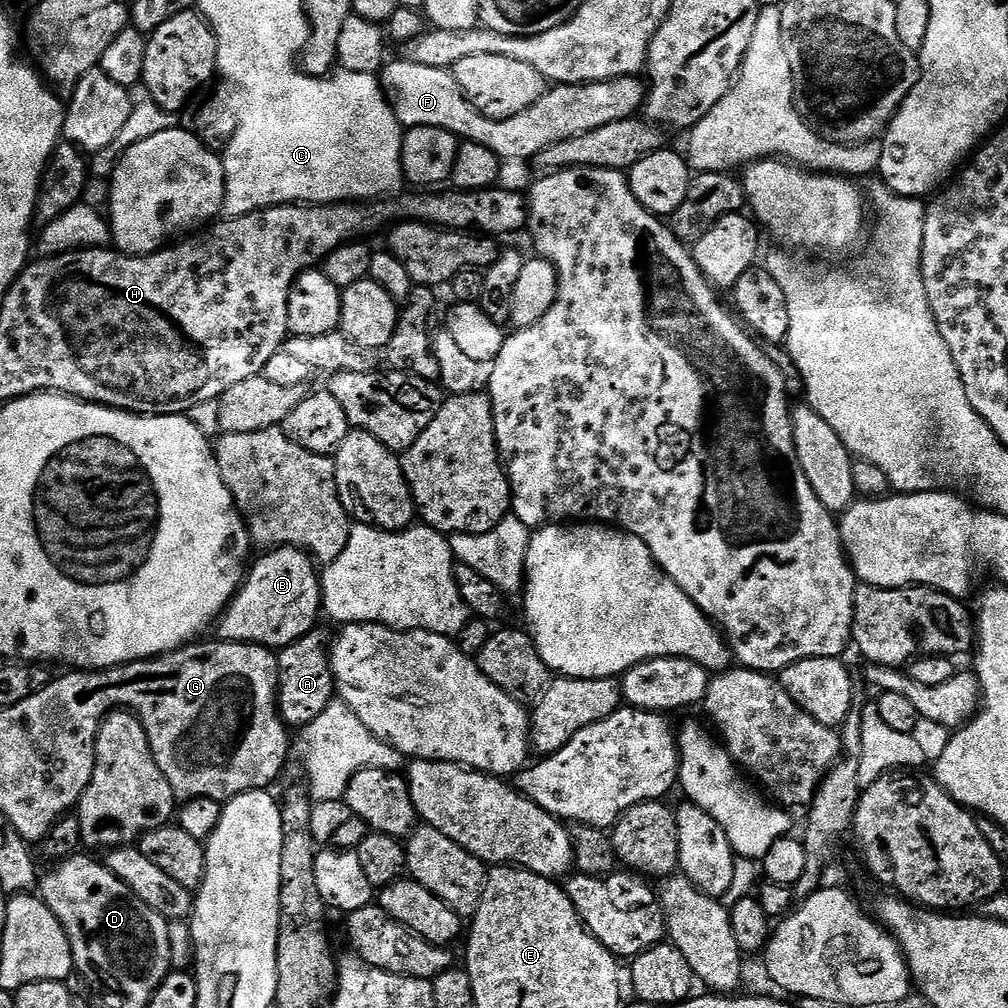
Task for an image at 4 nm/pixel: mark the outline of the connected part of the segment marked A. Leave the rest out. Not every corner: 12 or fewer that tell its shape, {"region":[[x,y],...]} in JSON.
{"region":[[326,640],[279,649],[280,718],[314,722],[336,696]]}

